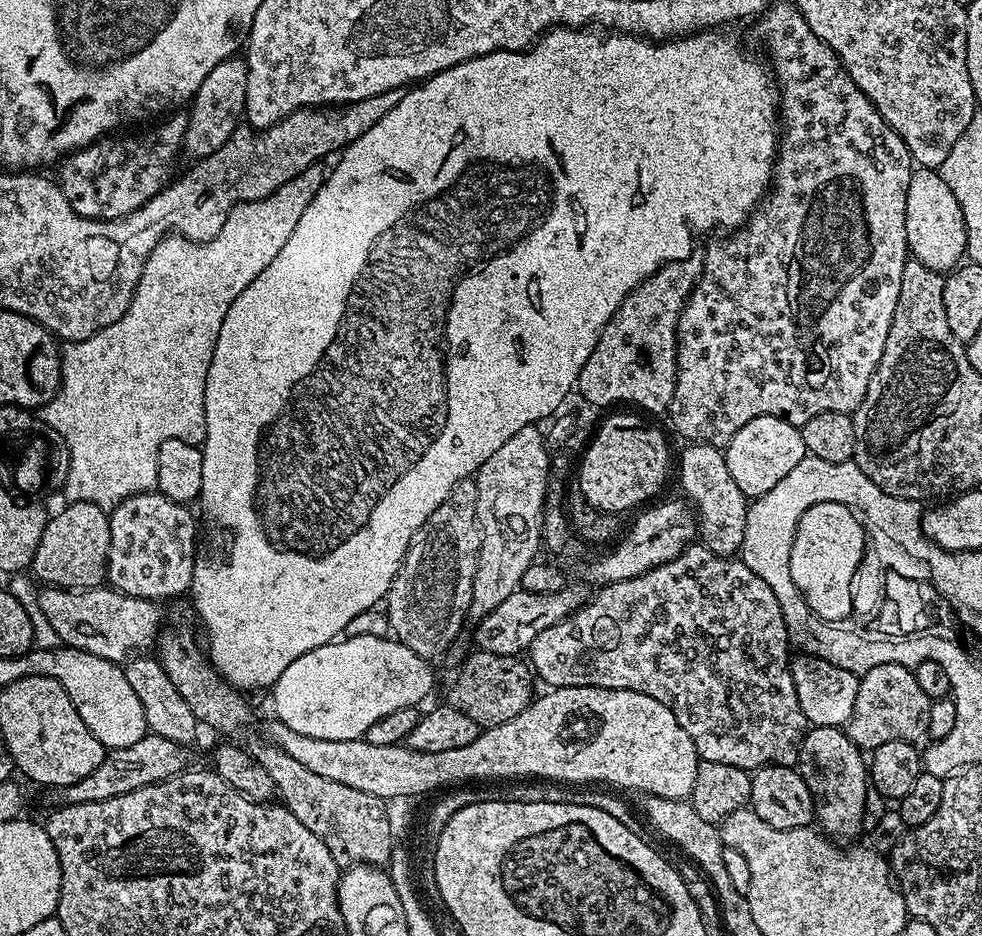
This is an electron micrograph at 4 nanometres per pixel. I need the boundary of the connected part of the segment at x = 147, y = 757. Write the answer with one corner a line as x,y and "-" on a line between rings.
145,734
138,742
134,742
134,746
105,751
102,762
98,762
98,770
94,770
86,778
71,784
68,788
59,789
58,796
64,799
61,801
65,805
85,804
88,800
105,800
147,784
169,780
177,772
185,771
184,752
185,749
172,740

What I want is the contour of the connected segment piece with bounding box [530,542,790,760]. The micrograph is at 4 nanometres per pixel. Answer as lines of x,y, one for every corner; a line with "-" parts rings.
701,542
689,544
680,555
675,556
670,562
646,570
646,574
638,574
638,578
605,584
597,592
600,593
597,596
595,593
591,599
576,611
571,612
562,622
558,622
554,626
546,626
546,630
542,630
542,634
538,634
538,638
534,638
530,649
530,655
532,655
530,664
535,675
537,677
548,676
547,687
549,689
621,688
650,694
650,698
658,698
658,702
662,702
662,706
669,708
678,718
678,726
682,726
682,730
686,730
686,734
690,734
696,747
696,753
700,755
701,760
709,760
711,756
714,756
710,752
720,748
720,746
714,748
712,742
718,742
716,738
720,738
720,732
722,732
720,726
724,726
726,722
732,722
730,712
732,712
732,702
736,700
736,694
750,694
750,668
782,668
782,664
790,663
788,627
784,621
782,606
778,606
778,598
774,598
774,590
770,590
770,586
766,586
766,582
762,578
758,578
758,574
754,574
754,570
750,570
750,566
746,566
743,560
714,554

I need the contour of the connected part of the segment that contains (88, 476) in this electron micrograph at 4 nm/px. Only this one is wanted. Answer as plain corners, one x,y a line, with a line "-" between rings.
311,164
302,174
286,182
274,194
245,204
233,204
221,232
212,241
187,240
169,234
146,258
133,300
122,318
100,329
84,341
69,343
60,358
60,388
51,402
44,405
42,415
61,436
68,453
66,475
62,481
64,500
94,502
115,506
140,492
150,492
158,482
158,446
175,436
197,446
203,445
206,434
206,374
222,318
228,304
278,258
278,250
286,246
286,238
294,234
302,210
310,206
314,194
324,184
325,169

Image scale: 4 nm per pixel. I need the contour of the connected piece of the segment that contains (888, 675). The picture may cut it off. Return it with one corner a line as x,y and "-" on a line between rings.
901,664
874,666
860,676
858,698
854,700
854,710
846,725
847,734
862,750
877,748
882,742
920,742
928,736
932,702
918,686
913,669

